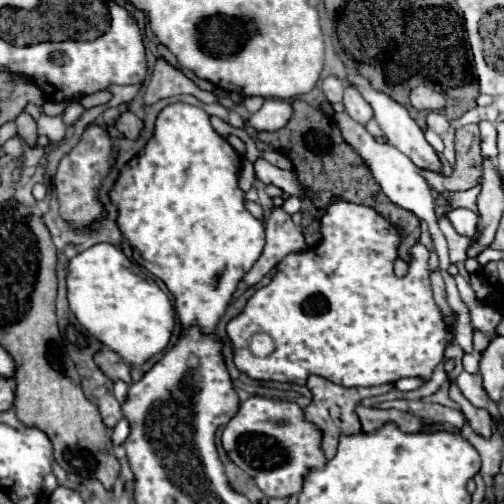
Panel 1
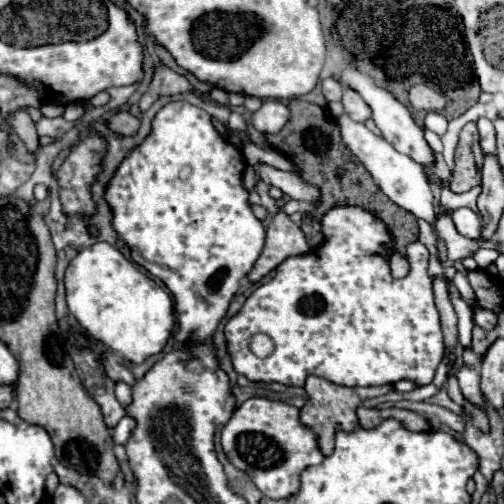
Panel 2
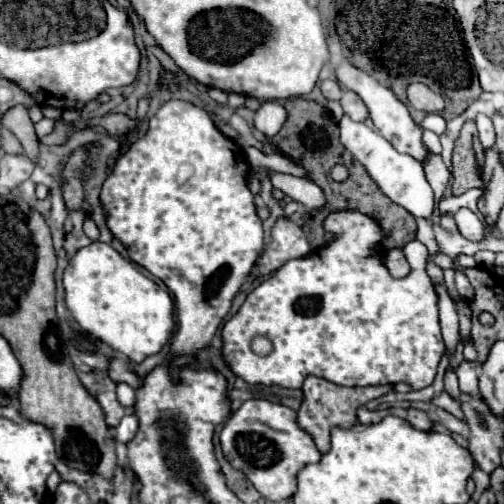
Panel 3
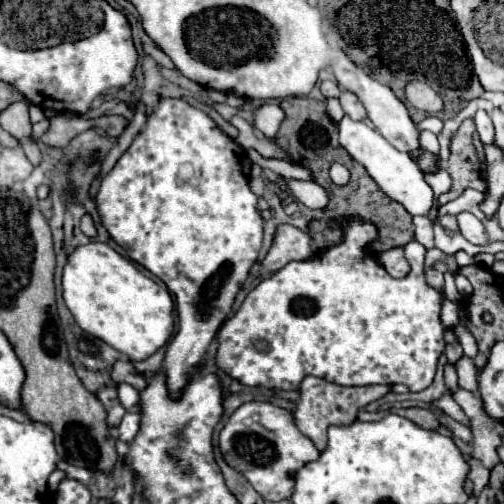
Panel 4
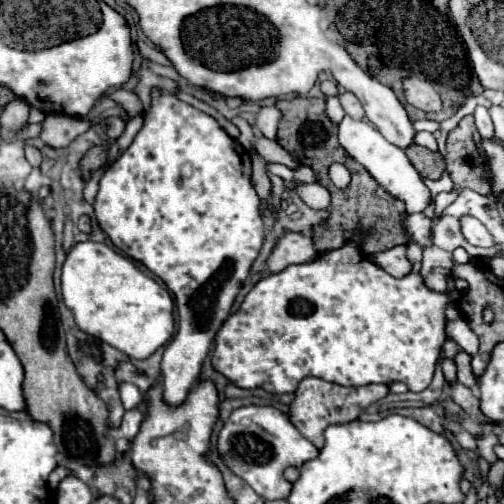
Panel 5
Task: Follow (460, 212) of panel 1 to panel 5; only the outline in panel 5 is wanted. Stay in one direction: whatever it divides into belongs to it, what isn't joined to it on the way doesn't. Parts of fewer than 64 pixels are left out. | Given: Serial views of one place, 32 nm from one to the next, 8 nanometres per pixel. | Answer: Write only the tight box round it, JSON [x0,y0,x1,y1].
[460,216,496,248]

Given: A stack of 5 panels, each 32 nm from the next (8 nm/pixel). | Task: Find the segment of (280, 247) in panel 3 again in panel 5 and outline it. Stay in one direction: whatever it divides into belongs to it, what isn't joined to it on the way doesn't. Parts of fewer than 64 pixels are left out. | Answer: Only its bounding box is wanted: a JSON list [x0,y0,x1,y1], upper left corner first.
[268,232,318,274]

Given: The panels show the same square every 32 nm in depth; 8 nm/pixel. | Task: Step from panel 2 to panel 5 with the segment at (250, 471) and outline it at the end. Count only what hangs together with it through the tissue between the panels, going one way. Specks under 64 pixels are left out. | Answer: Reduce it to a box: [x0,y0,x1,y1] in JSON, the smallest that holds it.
[218,406,316,500]

